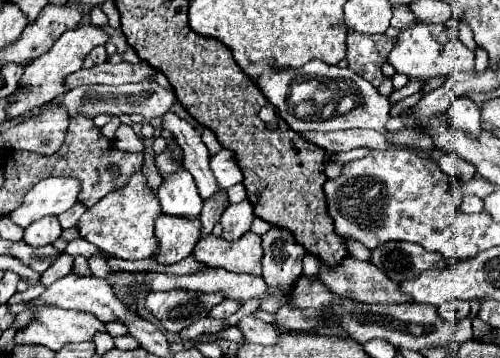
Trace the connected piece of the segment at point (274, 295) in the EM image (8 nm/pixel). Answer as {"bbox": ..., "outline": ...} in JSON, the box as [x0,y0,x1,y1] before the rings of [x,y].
{"bbox":[261,227,305,315],"outline":[[[271,227],[269,233],[263,235],[263,277],[269,285],[269,297],[261,301],[263,311],[275,315],[289,301],[289,289],[301,277],[301,261],[305,257],[305,249],[295,243],[293,235],[285,229]]]}

